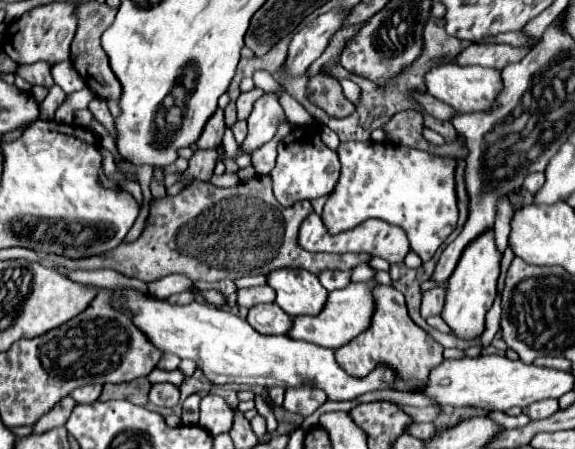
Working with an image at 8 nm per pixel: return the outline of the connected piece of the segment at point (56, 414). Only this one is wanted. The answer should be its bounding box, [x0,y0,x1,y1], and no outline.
[33,397,75,433]

